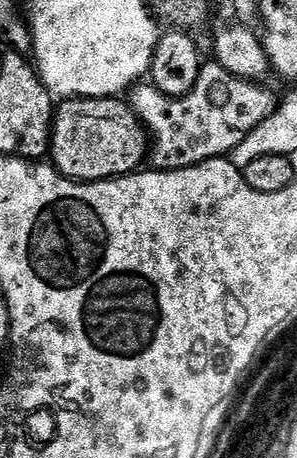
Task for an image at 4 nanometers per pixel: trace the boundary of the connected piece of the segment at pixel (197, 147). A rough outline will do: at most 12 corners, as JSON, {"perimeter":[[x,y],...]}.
{"perimeter":[[204,63],[197,86],[130,89],[158,171],[226,157],[277,107]]}

